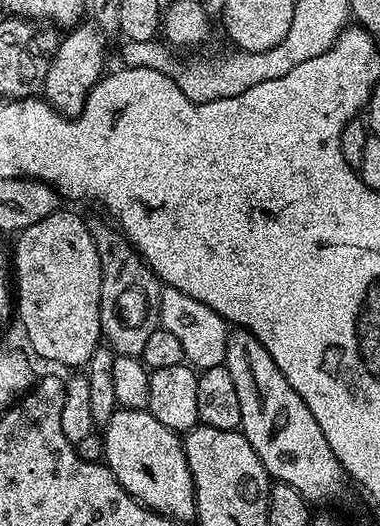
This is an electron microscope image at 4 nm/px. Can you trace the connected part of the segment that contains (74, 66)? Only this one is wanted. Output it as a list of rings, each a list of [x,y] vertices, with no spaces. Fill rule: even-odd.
[[[82,22],[69,29],[62,37],[47,71],[42,92],[46,101],[64,116],[79,116],[86,106],[90,90],[104,74],[105,37],[92,22]],[[67,32],[69,32],[67,34]]]

